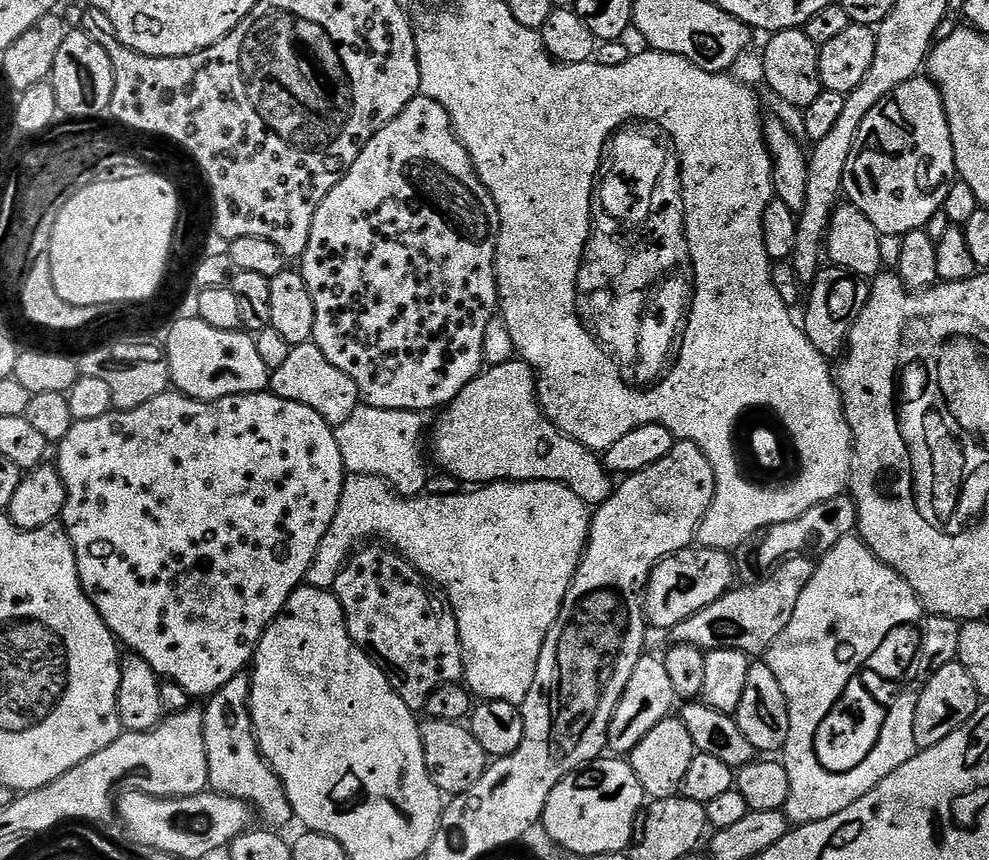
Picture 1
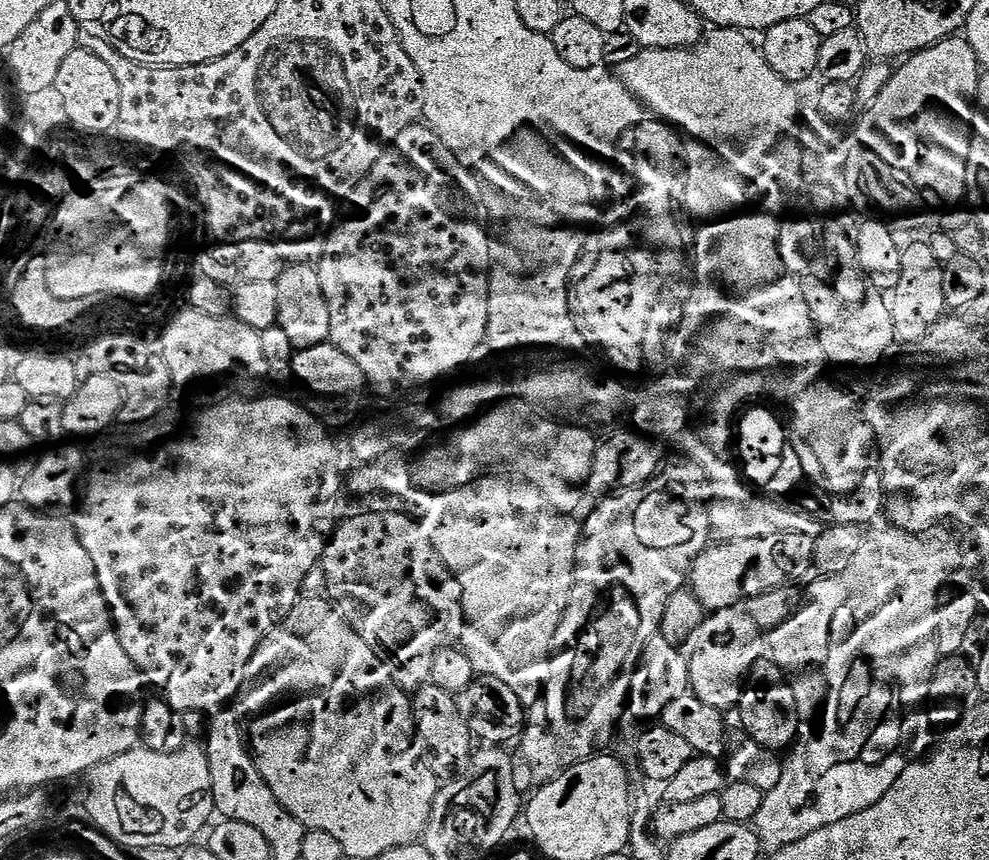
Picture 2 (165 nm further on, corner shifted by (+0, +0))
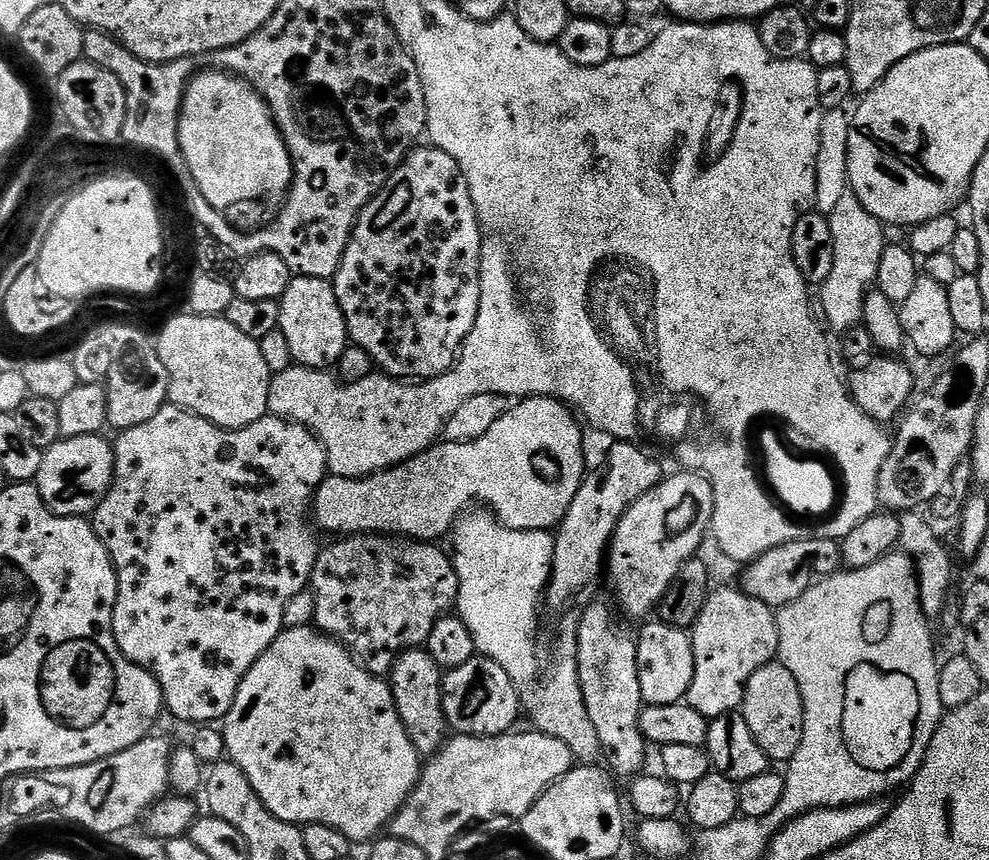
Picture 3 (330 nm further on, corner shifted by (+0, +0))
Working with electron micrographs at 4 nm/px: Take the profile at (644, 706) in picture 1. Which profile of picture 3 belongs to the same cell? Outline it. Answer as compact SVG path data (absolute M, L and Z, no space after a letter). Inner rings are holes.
M663 622L645 623L644 629L639 629L636 641L636 657L638 658L638 686L642 686L642 698L645 705L670 706L679 704L690 690L690 682L694 678L694 650L692 637L683 628L675 628Z

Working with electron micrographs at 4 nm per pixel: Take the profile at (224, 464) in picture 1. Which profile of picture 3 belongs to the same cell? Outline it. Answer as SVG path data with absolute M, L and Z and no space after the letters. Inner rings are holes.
M171 402L160 408L150 422L125 428L117 436L120 437L114 440L116 457L112 485L91 517L92 529L98 534L102 546L106 546L118 578L118 598L112 615L114 638L127 660L156 679L164 695L164 707L169 713L172 711L178 719L185 720L191 726L208 726L223 721L230 706L234 706L238 686L242 686L242 678L246 678L250 666L266 654L274 638L284 631L284 615L290 598L305 591L312 579L321 545L316 544L316 536L312 533L314 524L310 513L314 508L316 491L329 475L324 448L310 429L281 416L269 414L245 428L220 428Z

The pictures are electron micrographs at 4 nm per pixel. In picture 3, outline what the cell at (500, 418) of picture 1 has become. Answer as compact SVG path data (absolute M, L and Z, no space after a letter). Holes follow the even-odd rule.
M530 396L513 404L516 405L506 409L492 425L487 425L477 440L457 444L437 442L405 464L397 464L394 475L400 492L384 492L385 477L380 474L362 480L329 475L316 491L315 523L328 532L336 532L332 534L391 534L436 542L439 536L447 537L451 533L457 520L473 507L472 500L477 500L480 503L477 505L491 512L510 530L552 532L559 528L586 475L584 436L576 425L577 417L551 396Z

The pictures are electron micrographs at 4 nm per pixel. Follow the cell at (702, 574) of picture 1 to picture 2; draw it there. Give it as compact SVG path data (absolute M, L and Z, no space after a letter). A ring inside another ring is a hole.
M778 534L766 538L746 538L713 543L692 563L690 587L705 613L721 612L743 605L762 594L799 585L799 580L813 571L813 537L806 534Z

